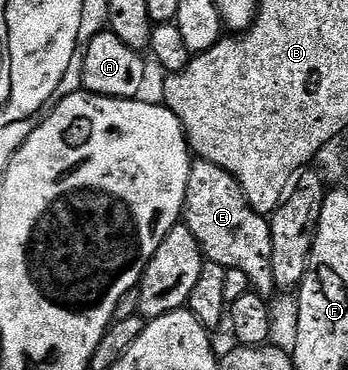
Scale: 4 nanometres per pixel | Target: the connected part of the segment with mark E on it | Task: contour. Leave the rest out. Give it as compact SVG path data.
M197 161L190 166L185 190L183 222L195 233L201 254L210 263L239 269L249 278L249 285L258 295L272 296L275 291L271 273L271 233L266 216L260 215L243 197L243 189L219 165Z

